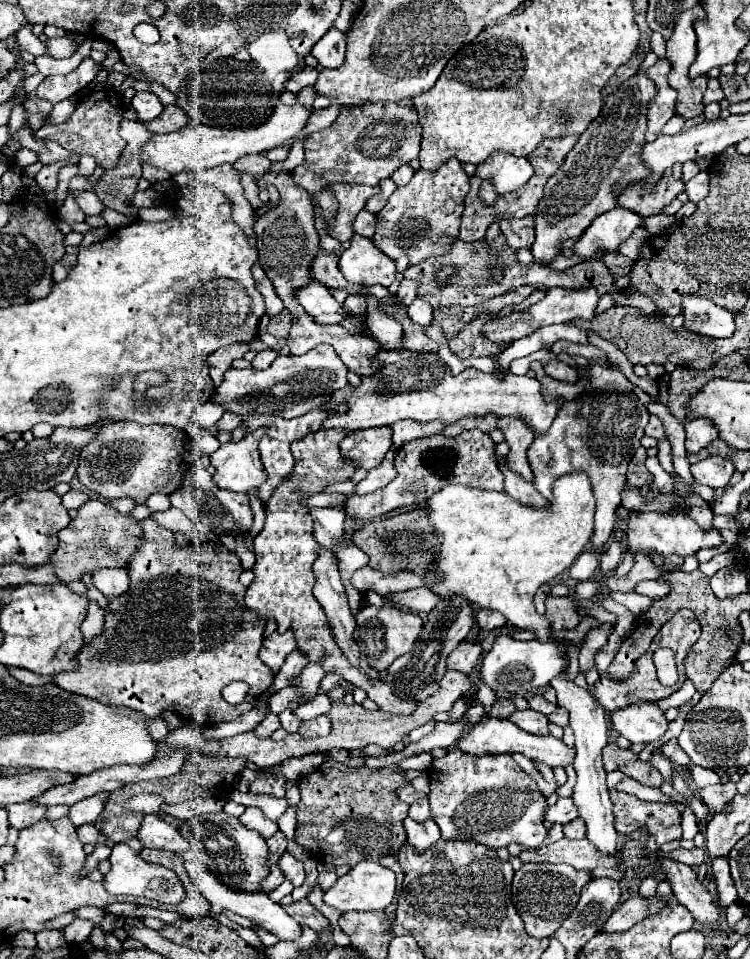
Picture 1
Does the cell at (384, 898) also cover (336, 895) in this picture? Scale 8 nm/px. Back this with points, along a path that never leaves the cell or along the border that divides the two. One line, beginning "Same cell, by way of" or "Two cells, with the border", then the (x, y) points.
Same cell, by way of (359, 890)

